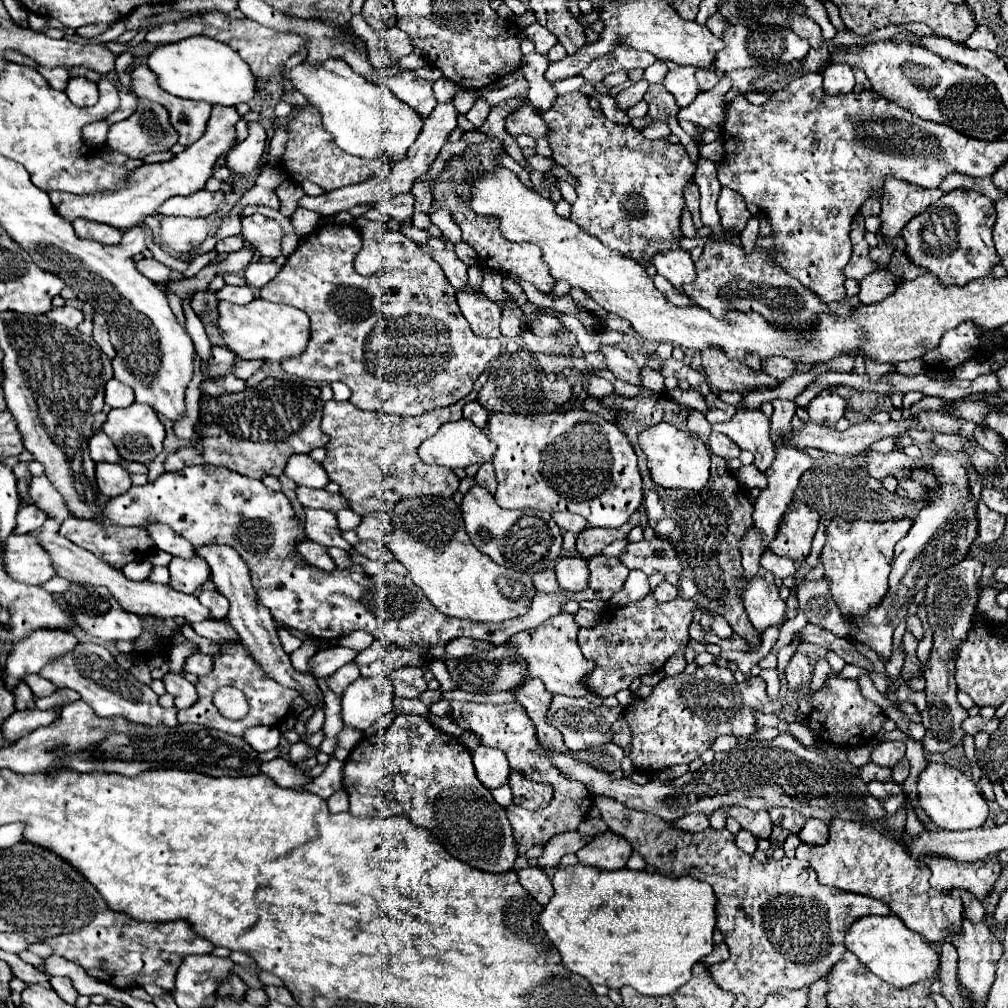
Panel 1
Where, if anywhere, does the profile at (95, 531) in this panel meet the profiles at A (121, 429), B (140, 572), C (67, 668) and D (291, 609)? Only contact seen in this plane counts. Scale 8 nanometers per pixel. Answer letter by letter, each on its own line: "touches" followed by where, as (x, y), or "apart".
A: apart
B: touches (134, 560)
C: apart
D: touches (118, 524)

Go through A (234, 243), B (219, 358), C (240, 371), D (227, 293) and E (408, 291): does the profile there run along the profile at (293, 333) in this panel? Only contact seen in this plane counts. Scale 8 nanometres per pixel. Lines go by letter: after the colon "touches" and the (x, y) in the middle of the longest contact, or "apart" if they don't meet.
A: apart
B: touches (231, 350)
C: touches (250, 359)
D: touches (237, 304)
E: touches (304, 313)

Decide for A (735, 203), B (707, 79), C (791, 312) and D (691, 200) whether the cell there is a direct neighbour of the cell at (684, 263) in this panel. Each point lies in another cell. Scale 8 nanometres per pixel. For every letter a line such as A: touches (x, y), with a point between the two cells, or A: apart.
A: apart
B: apart
C: touches (694, 278)
D: apart

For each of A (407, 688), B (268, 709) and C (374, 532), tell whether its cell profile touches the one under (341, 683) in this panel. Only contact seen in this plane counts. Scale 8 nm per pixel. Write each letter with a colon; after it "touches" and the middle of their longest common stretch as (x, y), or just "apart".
A: apart
B: apart
C: apart

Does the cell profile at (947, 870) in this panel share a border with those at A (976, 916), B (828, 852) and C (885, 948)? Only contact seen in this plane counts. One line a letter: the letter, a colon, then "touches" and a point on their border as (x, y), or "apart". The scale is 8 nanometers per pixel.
A: touches (967, 891)
B: touches (930, 876)
C: apart

